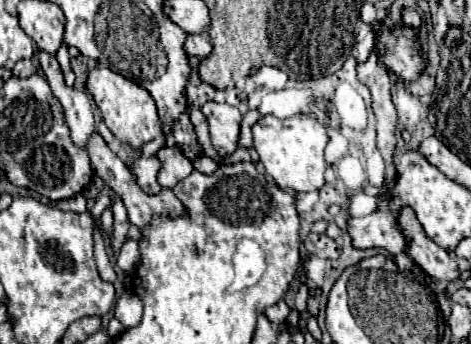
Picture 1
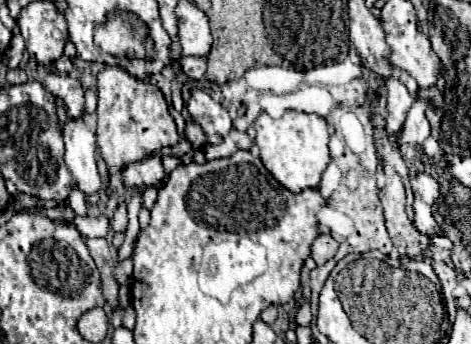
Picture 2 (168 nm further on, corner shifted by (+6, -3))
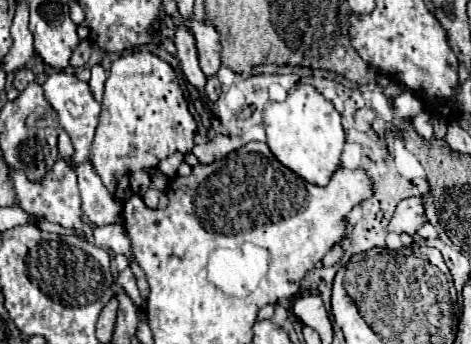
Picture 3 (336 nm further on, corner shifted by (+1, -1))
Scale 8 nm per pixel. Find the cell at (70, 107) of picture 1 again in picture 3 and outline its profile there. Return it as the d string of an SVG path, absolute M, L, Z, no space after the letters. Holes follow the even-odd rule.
M90 160L78 164L76 168L78 174L78 186L82 194L82 212L96 224L114 224L120 220L122 206L114 202L112 194L106 190L102 180L98 178L94 166Z

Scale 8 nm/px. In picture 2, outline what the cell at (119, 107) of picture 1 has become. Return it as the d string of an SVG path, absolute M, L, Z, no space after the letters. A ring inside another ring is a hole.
M107 66L97 76L99 104L97 104L97 152L105 160L109 174L121 172L125 166L141 162L157 154L165 146L179 142L177 126L169 114L163 92L147 80L129 76L119 66Z

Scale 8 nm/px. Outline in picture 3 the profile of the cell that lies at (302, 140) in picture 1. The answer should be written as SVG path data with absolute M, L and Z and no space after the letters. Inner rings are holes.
M304 84L290 90L284 102L270 102L264 108L266 144L280 164L298 174L302 180L314 186L326 186L340 162L340 152L346 134L340 124L340 114L334 106L316 92L314 86Z

